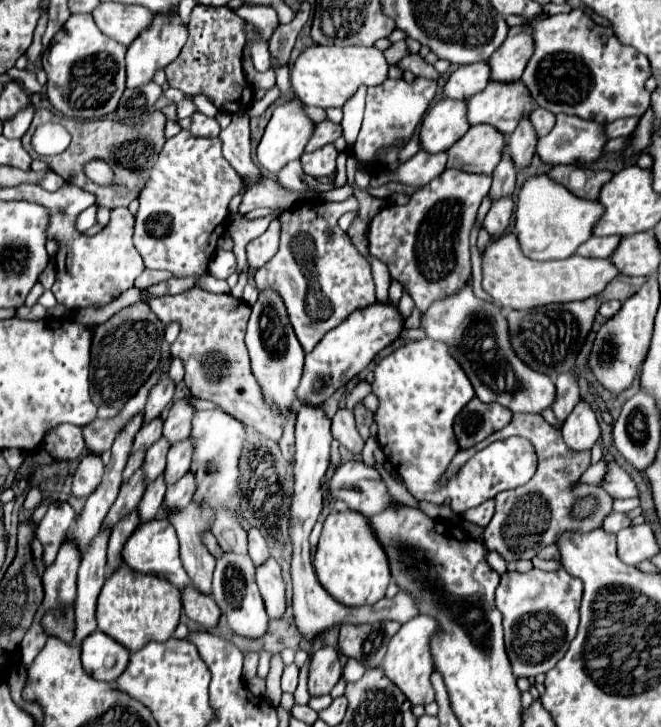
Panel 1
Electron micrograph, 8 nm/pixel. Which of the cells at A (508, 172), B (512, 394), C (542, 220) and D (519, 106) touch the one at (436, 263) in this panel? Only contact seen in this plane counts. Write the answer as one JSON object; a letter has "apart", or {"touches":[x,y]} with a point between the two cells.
{"A":{"touches":[490,185]},"B":{"touches":[446,297]},"C":"apart","D":"apart"}

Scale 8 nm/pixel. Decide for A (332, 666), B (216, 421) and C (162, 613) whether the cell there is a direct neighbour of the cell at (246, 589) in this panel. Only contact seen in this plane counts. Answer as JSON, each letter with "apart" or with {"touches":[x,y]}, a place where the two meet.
{"A":"apart","B":{"touches":[236,552]},"C":"apart"}

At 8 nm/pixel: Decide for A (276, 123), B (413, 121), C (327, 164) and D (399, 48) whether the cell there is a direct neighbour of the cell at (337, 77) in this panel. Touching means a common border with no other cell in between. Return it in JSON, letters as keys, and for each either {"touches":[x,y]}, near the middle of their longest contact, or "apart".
{"A":{"touches":[300,99]},"B":{"touches":[377,84]},"C":"apart","D":{"touches":[385,59]}}

